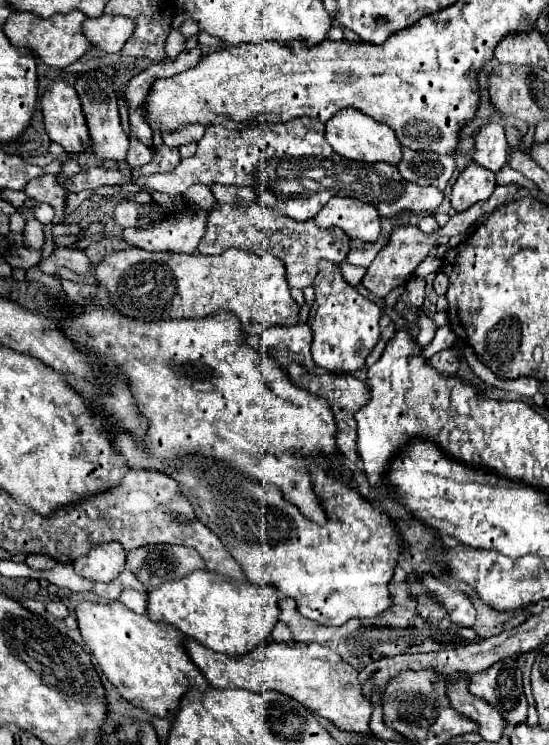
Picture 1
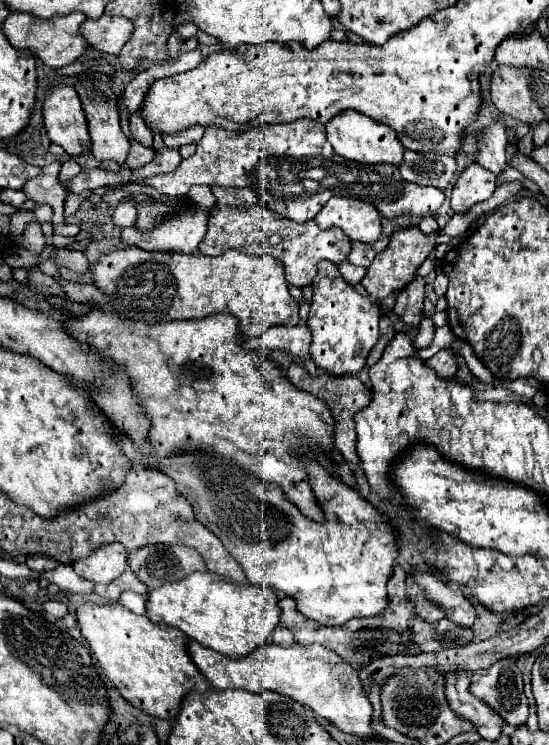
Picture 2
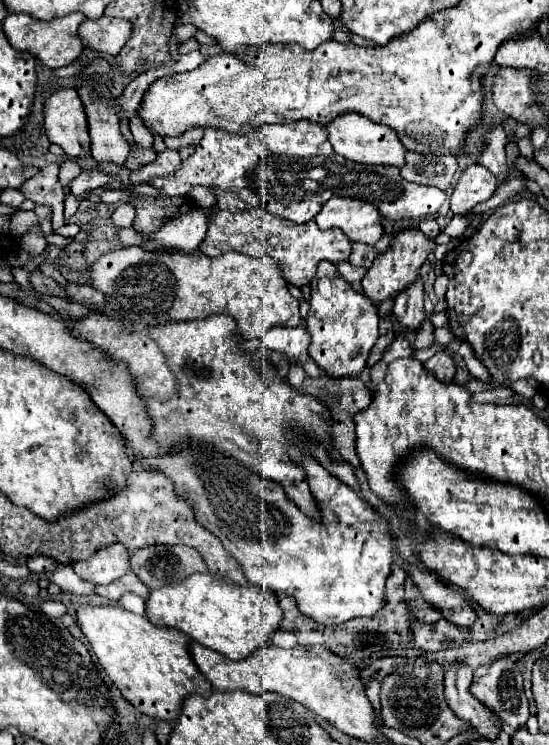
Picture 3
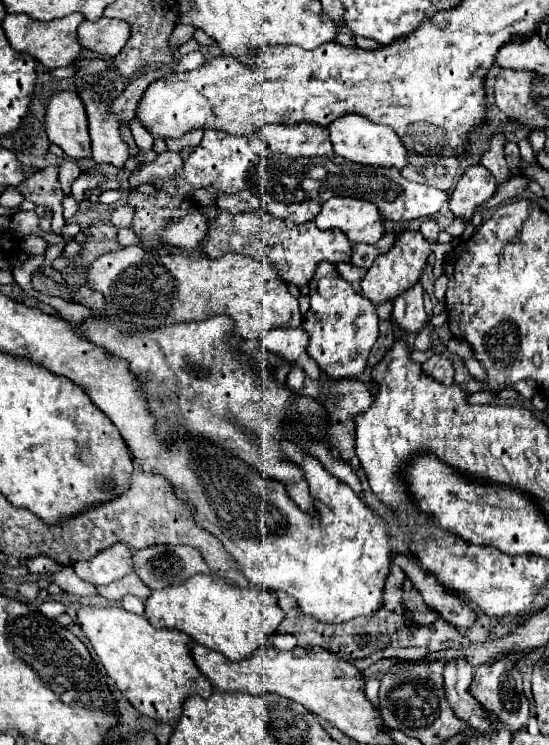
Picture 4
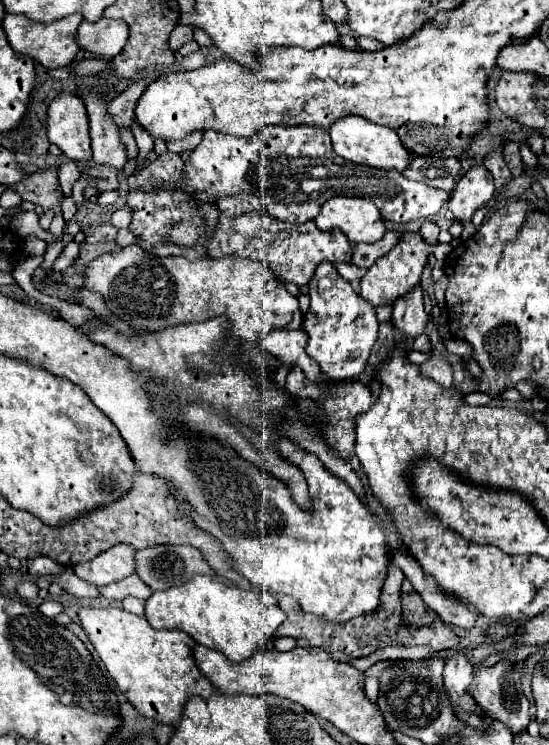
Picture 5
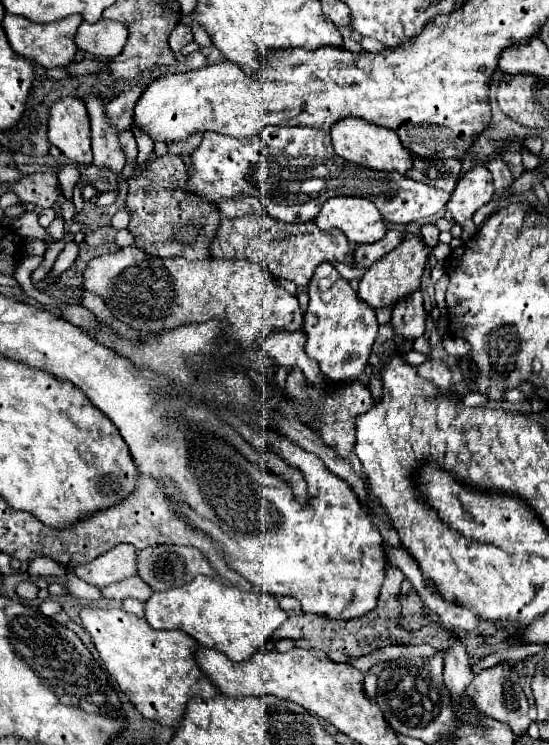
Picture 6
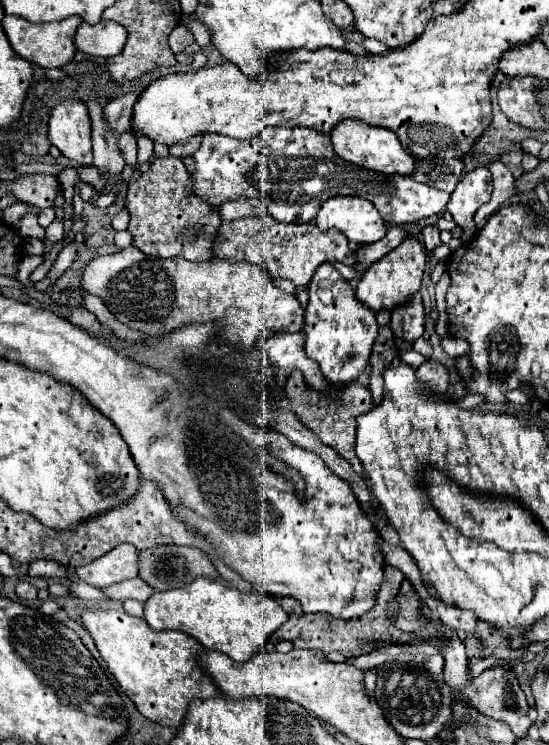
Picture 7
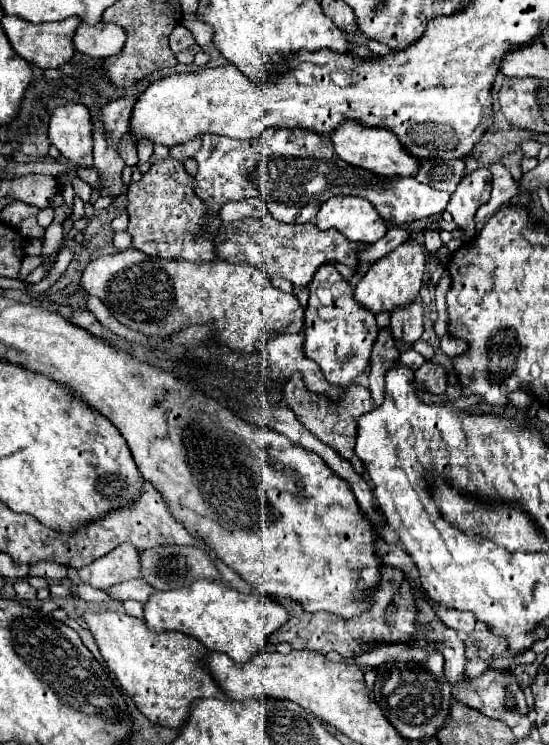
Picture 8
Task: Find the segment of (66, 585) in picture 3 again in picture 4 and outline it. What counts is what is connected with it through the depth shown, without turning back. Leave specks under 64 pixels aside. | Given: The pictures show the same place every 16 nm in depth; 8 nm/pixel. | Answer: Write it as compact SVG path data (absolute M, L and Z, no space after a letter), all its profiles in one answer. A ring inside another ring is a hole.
M60 566L58 572L46 574L46 576L50 578L50 582L58 584L64 592L70 592L76 596L94 596L96 594L96 586L78 578L76 572L72 570L72 566Z

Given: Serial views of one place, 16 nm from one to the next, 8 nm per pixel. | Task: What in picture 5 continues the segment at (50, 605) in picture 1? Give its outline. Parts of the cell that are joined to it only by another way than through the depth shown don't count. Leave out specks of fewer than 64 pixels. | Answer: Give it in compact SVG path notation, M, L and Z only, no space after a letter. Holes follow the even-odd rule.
M54 600L44 601L39 606L40 612L49 618L54 618L56 615L64 611L64 607Z

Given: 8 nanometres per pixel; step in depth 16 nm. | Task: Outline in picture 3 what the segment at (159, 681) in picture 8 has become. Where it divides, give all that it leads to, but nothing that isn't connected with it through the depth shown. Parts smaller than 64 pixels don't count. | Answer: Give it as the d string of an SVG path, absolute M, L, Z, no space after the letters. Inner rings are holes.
M82 604L76 612L76 618L82 634L86 636L108 678L114 682L120 694L140 712L158 720L176 722L182 700L188 694L210 694L212 686L204 678L204 674L198 672L198 666L188 652L190 638L184 632L168 626L154 626L146 616L132 614L120 604Z

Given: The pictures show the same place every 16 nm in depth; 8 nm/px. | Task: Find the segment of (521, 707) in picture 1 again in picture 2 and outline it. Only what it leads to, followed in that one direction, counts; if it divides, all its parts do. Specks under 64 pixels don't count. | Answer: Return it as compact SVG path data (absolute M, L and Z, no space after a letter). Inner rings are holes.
M512 658L500 660L472 676L470 692L500 712L506 724L520 726L528 718L528 700L522 690L522 672Z

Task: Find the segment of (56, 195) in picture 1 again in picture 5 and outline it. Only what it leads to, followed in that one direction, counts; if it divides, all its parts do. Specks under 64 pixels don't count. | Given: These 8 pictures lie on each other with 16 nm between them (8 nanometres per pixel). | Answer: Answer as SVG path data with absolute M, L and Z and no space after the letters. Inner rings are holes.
M50 166L42 172L30 174L18 186L14 186L14 190L24 200L34 202L36 206L54 210L54 218L48 232L54 234L57 238L63 238L66 222L62 216L62 204L60 204L64 194L62 194L62 188L60 188L60 182L58 182L58 168Z

